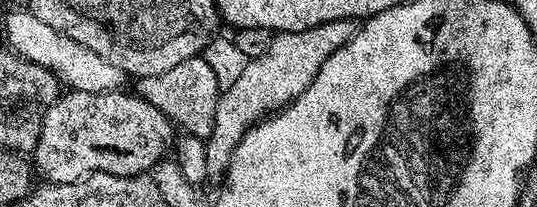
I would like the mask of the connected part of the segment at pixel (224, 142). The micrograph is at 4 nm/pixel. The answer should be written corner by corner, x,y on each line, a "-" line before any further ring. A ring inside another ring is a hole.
344,18
343,20
327,21
313,29
300,30
297,33
278,31
267,51
262,55
248,59
245,65
230,82
229,86
220,91
216,102
215,116
213,117
212,132
205,141
207,148
207,180
220,185
229,170
231,156
238,146
239,140
246,133
249,126
256,125
263,117
272,115
280,109
284,109
291,102
303,94
318,75
319,68
327,58
349,43
360,30
361,24
358,19

